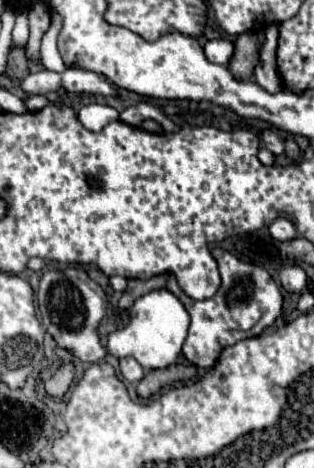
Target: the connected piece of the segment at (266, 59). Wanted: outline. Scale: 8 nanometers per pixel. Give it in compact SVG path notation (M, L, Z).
M269 24L265 28L265 44L261 48L261 62L255 68L255 80L259 86L263 86L269 92L277 92L283 88L283 80L277 70L277 40L279 40L279 28L277 24Z

